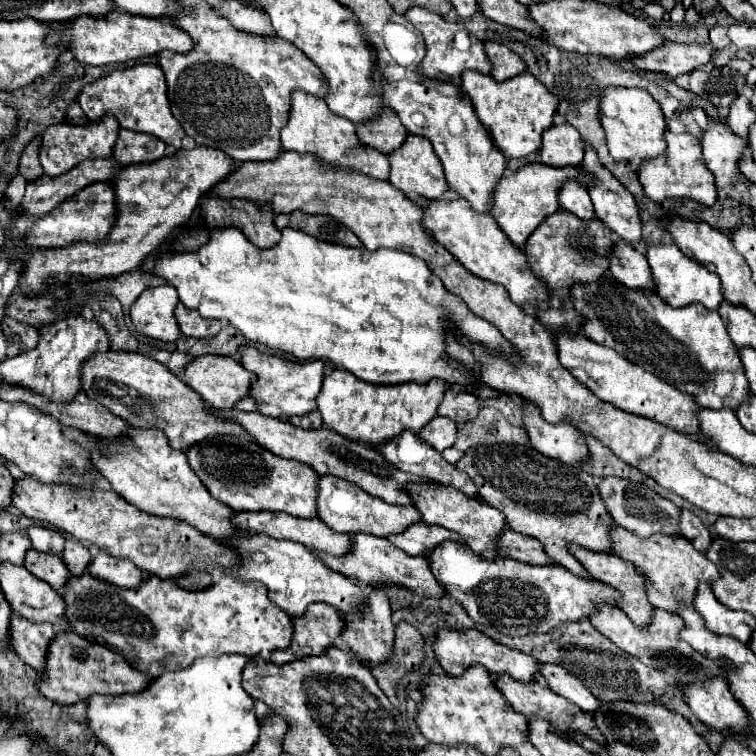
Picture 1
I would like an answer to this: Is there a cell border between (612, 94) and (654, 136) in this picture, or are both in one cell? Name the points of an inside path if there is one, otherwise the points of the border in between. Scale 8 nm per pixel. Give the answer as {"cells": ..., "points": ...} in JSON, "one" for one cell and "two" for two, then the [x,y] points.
{"cells":"one","points":[[635,119],[648,126]]}

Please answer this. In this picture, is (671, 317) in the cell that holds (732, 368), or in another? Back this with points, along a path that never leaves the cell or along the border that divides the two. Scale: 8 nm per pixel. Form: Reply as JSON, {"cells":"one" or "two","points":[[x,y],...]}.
{"cells":"one","points":[[700,346]]}

